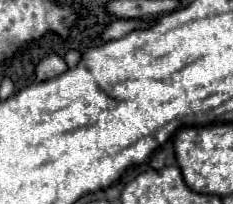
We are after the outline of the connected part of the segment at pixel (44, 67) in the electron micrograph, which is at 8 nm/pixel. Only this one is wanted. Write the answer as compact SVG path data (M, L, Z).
M47 55L35 69L35 77L37 81L47 81L47 79L53 79L57 75L61 75L63 71L67 69L65 61L59 57L59 55Z

